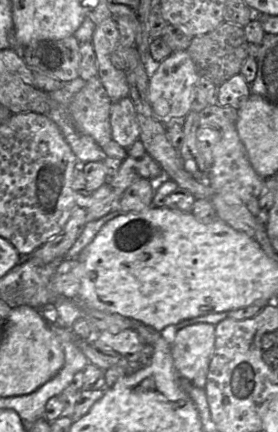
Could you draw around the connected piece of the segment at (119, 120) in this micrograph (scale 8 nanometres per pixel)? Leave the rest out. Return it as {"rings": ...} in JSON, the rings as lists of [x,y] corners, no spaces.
{"rings":[[[130,98],[113,102],[110,108],[112,140],[123,148],[129,148],[140,137],[136,110]]]}

